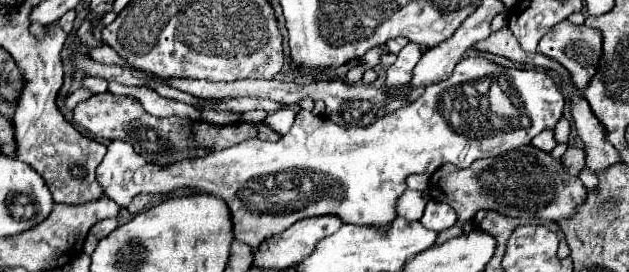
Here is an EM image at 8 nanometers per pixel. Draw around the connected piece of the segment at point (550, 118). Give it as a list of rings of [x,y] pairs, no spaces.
[[[465,57],[457,63],[453,75],[447,79],[447,81],[441,81],[441,83],[433,83],[433,85],[427,85],[425,87],[425,93],[411,105],[405,105],[405,109],[397,109],[397,113],[387,113],[383,117],[379,117],[373,125],[369,127],[339,127],[335,125],[333,121],[329,121],[329,117],[323,117],[323,115],[313,115],[311,111],[299,111],[295,115],[295,123],[293,127],[289,129],[287,135],[283,135],[279,141],[261,141],[261,139],[247,139],[239,145],[233,145],[229,149],[221,149],[221,151],[213,151],[209,153],[209,157],[195,157],[195,159],[183,159],[179,163],[173,163],[171,167],[157,167],[157,165],[151,165],[147,163],[141,155],[135,153],[135,149],[127,143],[127,141],[111,141],[109,143],[109,151],[103,159],[103,163],[97,167],[97,181],[99,185],[105,189],[105,195],[115,201],[119,207],[127,207],[131,203],[131,199],[137,195],[137,193],[169,193],[173,189],[179,189],[179,187],[193,187],[197,191],[203,191],[203,193],[209,193],[209,195],[215,195],[215,197],[223,197],[223,201],[227,203],[229,207],[229,213],[231,213],[231,221],[233,221],[233,233],[235,233],[235,239],[245,243],[245,245],[251,245],[253,249],[261,245],[263,239],[267,237],[273,237],[281,231],[285,231],[287,227],[291,227],[297,219],[305,219],[305,217],[319,217],[319,215],[335,215],[335,217],[341,217],[341,221],[345,223],[351,223],[351,225],[389,225],[389,221],[393,221],[393,217],[397,217],[397,197],[403,195],[403,191],[407,189],[407,177],[413,175],[413,173],[435,173],[441,165],[445,163],[453,163],[457,167],[469,167],[473,161],[481,159],[481,157],[495,157],[499,153],[505,153],[505,151],[511,151],[511,149],[517,149],[521,145],[529,145],[531,139],[535,135],[539,135],[543,129],[555,129],[557,121],[563,117],[563,109],[565,109],[565,97],[561,93],[561,89],[557,87],[557,83],[541,69],[507,69],[507,89],[501,89],[503,93],[507,93],[509,101],[511,101],[511,115],[509,117],[501,117],[497,115],[495,111],[491,111],[489,107],[489,99],[487,97],[481,97],[477,91],[475,91],[475,83],[483,77],[489,77],[489,79],[499,79],[501,83],[501,77],[505,75],[505,69],[499,67],[499,65],[493,65],[491,61],[483,59],[483,57]]]

